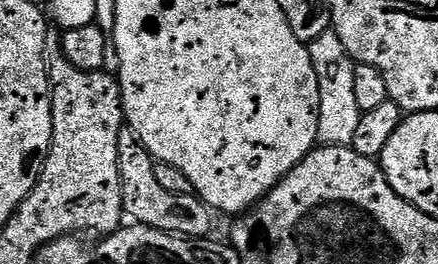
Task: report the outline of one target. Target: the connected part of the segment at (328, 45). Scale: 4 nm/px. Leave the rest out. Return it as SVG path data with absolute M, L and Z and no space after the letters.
M334 32L317 36L317 40L309 43L309 49L321 92L321 108L317 122L319 142L324 146L350 146L357 132L357 120L361 120L362 116L357 108L353 89L353 72L357 63L349 56L345 44L341 44L341 40Z

